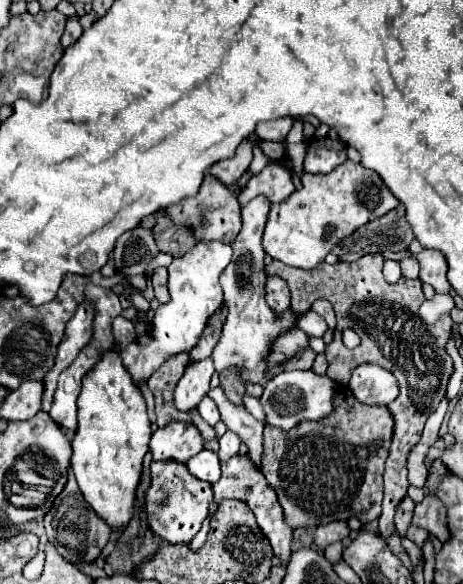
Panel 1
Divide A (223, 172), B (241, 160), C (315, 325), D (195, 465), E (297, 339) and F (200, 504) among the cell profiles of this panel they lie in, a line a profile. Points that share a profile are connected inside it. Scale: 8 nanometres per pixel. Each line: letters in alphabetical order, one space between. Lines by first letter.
A B
C
D
E
F

